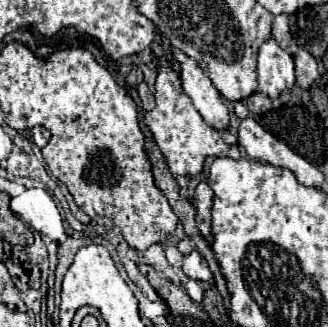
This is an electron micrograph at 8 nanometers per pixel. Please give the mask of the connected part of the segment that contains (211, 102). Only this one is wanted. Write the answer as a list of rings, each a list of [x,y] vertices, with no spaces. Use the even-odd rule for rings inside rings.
[[[172,49],[172,51],[174,51],[174,61],[180,63],[178,73],[182,79],[182,87],[188,93],[188,97],[192,99],[194,107],[198,109],[198,113],[202,115],[206,125],[224,133],[230,127],[230,111],[224,105],[220,93],[216,91],[212,81],[204,75],[204,71],[198,67],[198,63],[194,59],[186,57],[178,49]]]

